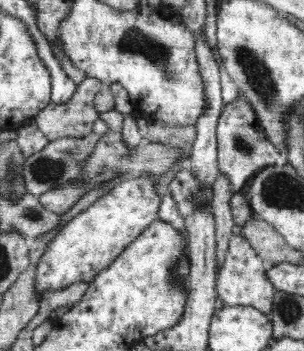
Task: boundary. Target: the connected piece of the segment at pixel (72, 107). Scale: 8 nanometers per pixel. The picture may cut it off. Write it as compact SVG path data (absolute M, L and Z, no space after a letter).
M87 76L81 80L73 92L72 98L64 104L55 104L53 100L35 117L38 129L48 140L65 136L82 138L93 131L93 123L99 119L93 98L105 88L98 79Z

